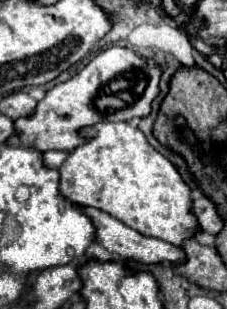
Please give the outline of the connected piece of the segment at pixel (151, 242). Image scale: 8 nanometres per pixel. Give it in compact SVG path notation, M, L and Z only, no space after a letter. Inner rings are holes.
M77 206L95 226L95 242L107 248L111 254L119 254L123 260L137 260L143 264L171 262L177 260L177 246L139 234L125 226L121 220L107 212L89 206Z

